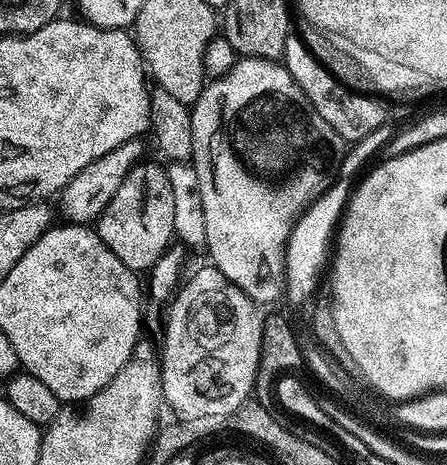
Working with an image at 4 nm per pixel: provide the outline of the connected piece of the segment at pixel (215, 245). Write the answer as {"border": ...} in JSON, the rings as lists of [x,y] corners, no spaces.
{"border":[[[238,58],[227,74],[206,82],[201,89],[201,96],[191,104],[191,133],[193,134],[193,158],[191,166],[198,174],[199,192],[202,193],[203,214],[206,222],[207,254],[209,253],[212,266],[223,273],[223,277],[230,279],[247,297],[251,297],[258,305],[273,303],[280,297],[285,288],[285,247],[298,219],[335,181],[334,172],[340,168],[341,160],[347,152],[347,144],[319,113],[307,101],[307,97],[295,85],[291,73],[285,68],[284,62],[275,59]]]}

